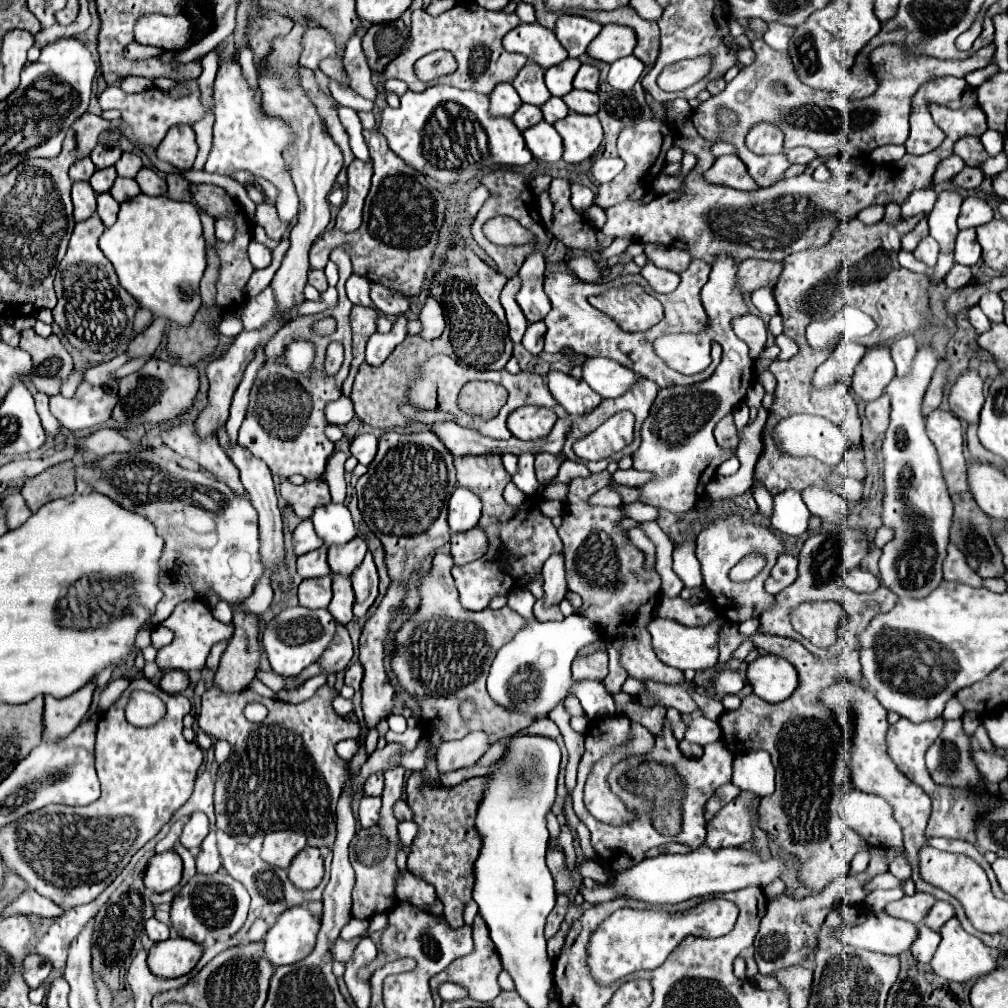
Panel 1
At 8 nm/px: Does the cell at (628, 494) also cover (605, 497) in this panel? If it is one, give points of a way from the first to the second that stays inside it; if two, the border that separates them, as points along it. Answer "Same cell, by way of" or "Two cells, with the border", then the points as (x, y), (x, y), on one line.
Two cells, with the border (610, 486), (621, 496), (623, 504)

